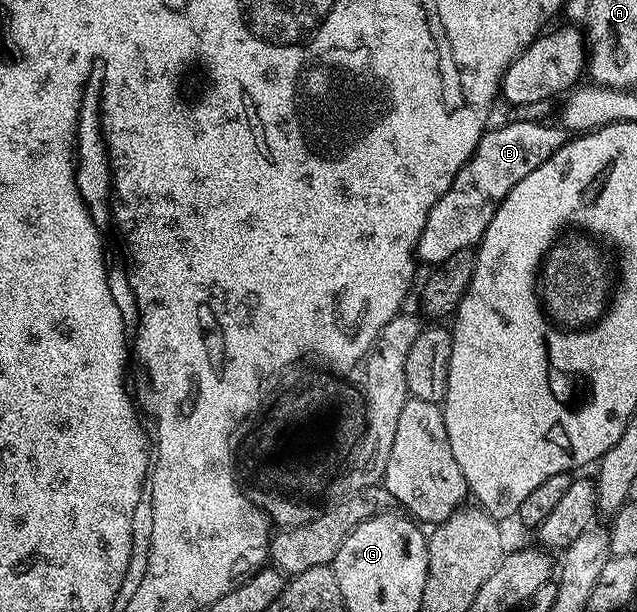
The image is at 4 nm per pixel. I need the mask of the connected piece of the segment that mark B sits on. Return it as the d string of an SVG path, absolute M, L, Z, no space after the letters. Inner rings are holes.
M515 118L512 124L503 124L500 128L492 127L483 133L475 152L461 166L457 178L441 194L441 198L429 210L429 218L425 218L425 230L421 230L421 238L415 247L416 257L427 266L444 264L453 254L474 249L482 240L493 214L497 214L497 206L541 162L549 159L562 144L569 139L569 132L562 126L554 126L550 122Z

